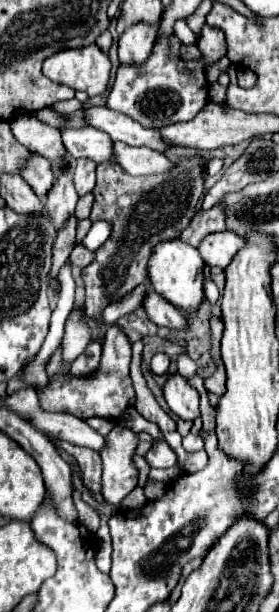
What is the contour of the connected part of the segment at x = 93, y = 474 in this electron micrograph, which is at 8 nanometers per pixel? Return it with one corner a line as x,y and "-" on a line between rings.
49,436
55,444
58,444
60,448
64,448
70,456
76,458
78,466
80,466
80,472
82,472
82,480
84,480
84,486
94,492
94,494
100,494
102,492
102,460
100,460
100,454
94,452
94,450
88,450
88,448
80,448
80,446
74,446
70,442
62,442
54,436

